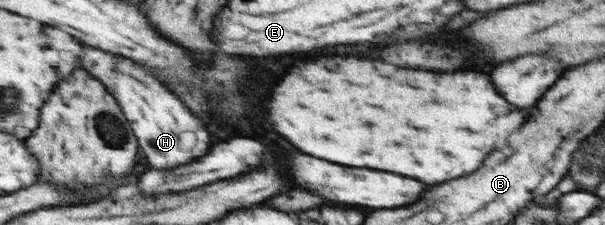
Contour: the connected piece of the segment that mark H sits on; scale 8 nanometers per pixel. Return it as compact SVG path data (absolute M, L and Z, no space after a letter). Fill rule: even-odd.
M86 44L84 57L80 57L80 62L82 69L98 78L112 96L115 96L127 119L132 120L133 131L136 136L140 136L140 144L150 160L150 168L170 171L170 168L188 164L210 150L210 132L204 128L202 120L192 114L192 110L178 95L170 92L156 76L144 70L139 63Z

